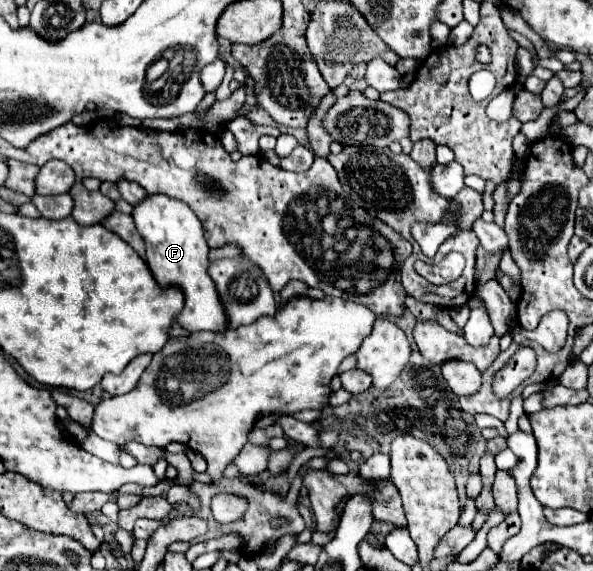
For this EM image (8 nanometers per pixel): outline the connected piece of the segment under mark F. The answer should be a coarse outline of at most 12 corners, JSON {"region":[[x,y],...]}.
{"region":[[153,194],[133,208],[147,264],[175,286],[187,332],[229,320],[187,204]]}

